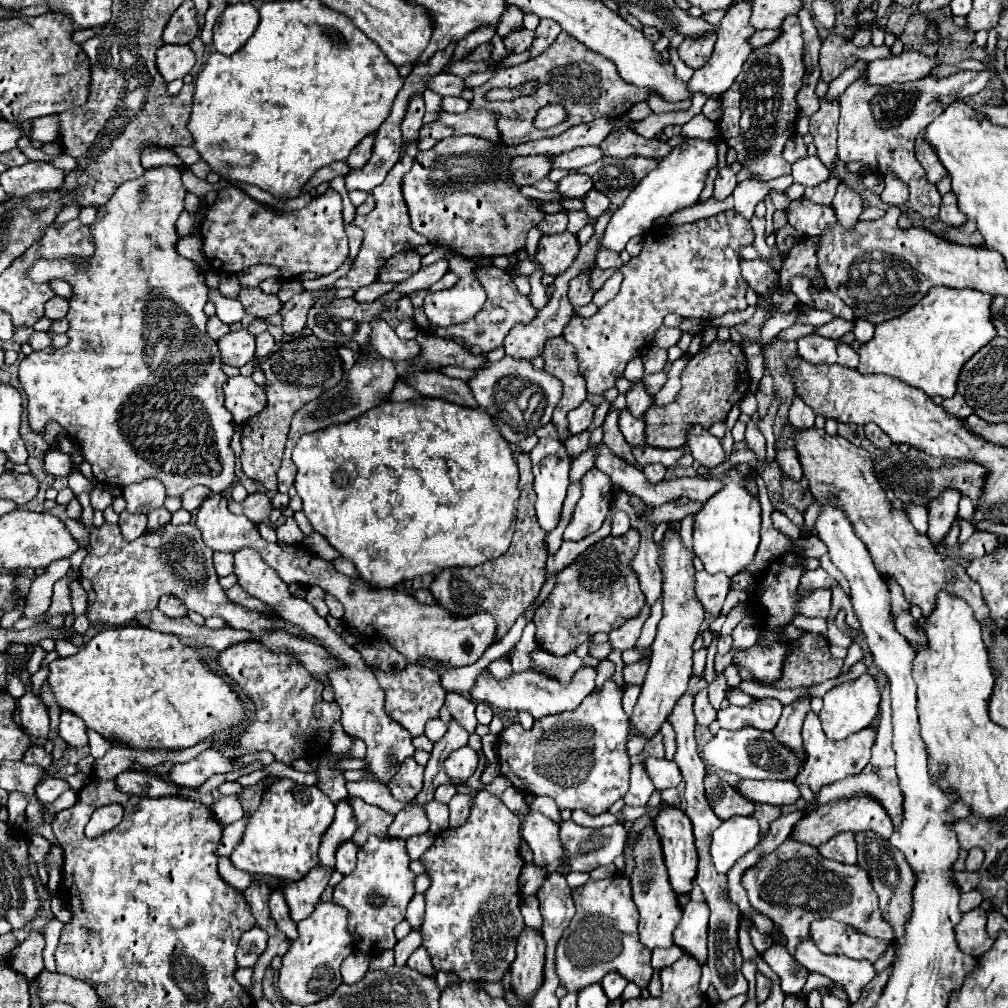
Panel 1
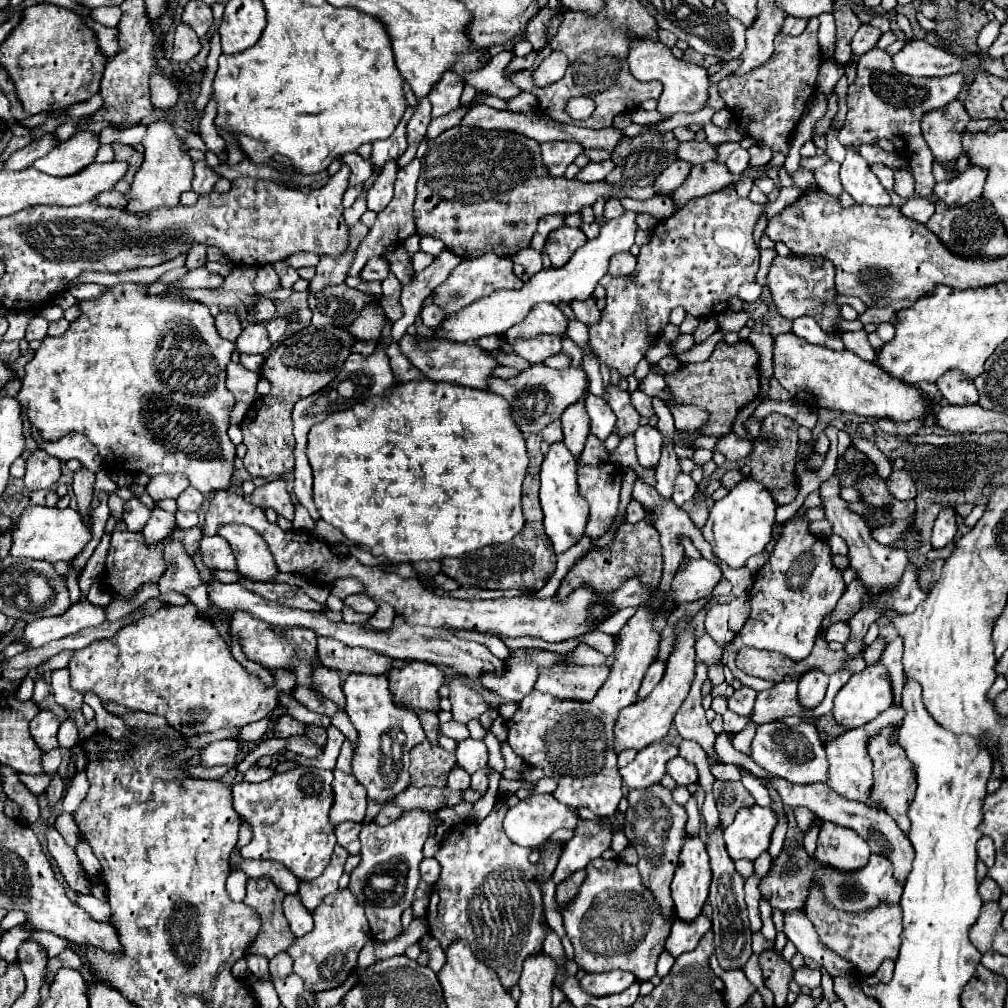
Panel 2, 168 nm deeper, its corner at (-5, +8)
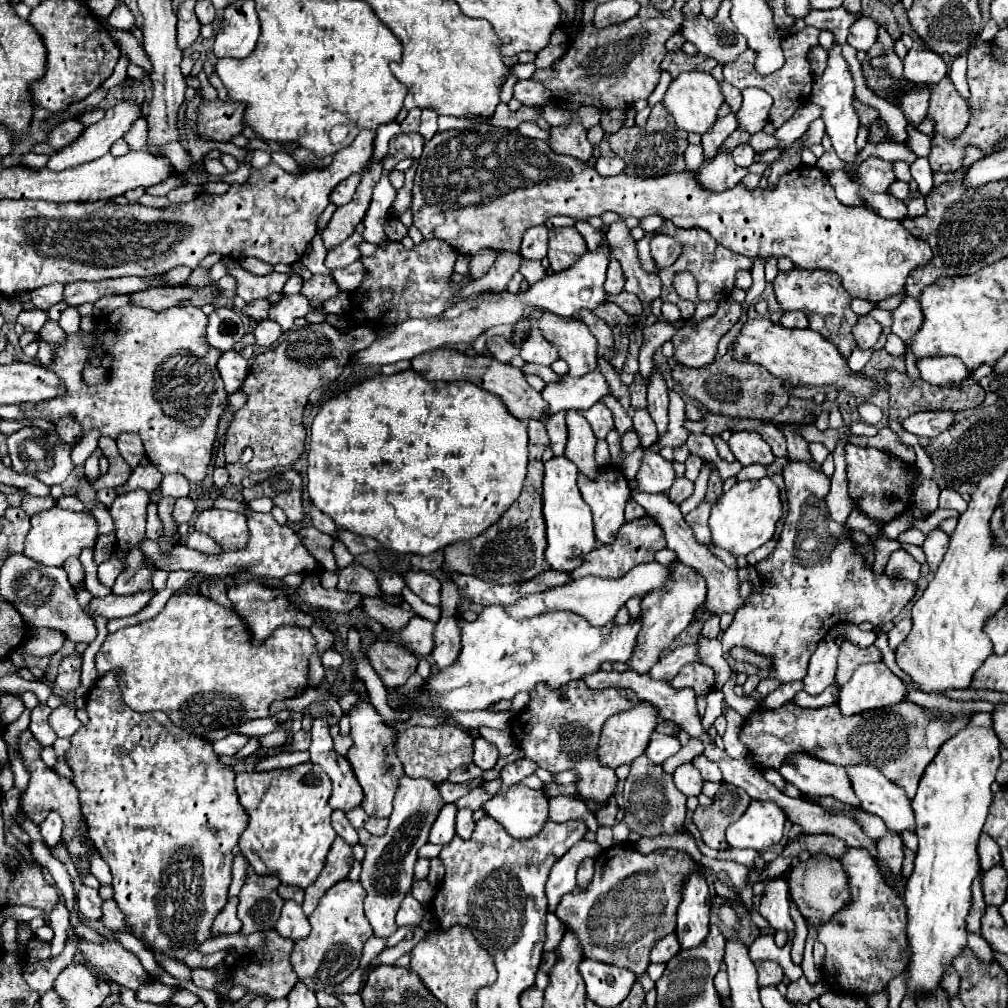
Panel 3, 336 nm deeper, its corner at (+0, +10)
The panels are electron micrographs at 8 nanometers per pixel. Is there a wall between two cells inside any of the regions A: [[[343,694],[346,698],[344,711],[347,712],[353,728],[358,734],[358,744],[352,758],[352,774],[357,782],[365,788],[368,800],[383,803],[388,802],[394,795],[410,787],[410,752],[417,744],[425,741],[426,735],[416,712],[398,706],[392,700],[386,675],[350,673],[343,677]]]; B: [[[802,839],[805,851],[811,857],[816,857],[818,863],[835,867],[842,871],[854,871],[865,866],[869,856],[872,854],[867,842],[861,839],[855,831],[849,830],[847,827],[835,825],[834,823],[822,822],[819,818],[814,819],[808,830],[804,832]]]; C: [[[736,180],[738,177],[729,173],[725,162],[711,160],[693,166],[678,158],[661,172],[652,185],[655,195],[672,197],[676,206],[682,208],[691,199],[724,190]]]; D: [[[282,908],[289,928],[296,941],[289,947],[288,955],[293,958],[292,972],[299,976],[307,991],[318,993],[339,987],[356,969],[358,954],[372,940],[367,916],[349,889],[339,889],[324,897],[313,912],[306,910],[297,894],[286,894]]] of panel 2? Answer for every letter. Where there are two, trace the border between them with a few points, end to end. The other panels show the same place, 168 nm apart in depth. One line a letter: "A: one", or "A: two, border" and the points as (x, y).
A: one
B: two, border (822, 822), (817, 834), (815, 856)
C: two, border (694, 166), (688, 172), (682, 185), (672, 196)
D: two, border (312, 912), (313, 927), (305, 934), (296, 938)

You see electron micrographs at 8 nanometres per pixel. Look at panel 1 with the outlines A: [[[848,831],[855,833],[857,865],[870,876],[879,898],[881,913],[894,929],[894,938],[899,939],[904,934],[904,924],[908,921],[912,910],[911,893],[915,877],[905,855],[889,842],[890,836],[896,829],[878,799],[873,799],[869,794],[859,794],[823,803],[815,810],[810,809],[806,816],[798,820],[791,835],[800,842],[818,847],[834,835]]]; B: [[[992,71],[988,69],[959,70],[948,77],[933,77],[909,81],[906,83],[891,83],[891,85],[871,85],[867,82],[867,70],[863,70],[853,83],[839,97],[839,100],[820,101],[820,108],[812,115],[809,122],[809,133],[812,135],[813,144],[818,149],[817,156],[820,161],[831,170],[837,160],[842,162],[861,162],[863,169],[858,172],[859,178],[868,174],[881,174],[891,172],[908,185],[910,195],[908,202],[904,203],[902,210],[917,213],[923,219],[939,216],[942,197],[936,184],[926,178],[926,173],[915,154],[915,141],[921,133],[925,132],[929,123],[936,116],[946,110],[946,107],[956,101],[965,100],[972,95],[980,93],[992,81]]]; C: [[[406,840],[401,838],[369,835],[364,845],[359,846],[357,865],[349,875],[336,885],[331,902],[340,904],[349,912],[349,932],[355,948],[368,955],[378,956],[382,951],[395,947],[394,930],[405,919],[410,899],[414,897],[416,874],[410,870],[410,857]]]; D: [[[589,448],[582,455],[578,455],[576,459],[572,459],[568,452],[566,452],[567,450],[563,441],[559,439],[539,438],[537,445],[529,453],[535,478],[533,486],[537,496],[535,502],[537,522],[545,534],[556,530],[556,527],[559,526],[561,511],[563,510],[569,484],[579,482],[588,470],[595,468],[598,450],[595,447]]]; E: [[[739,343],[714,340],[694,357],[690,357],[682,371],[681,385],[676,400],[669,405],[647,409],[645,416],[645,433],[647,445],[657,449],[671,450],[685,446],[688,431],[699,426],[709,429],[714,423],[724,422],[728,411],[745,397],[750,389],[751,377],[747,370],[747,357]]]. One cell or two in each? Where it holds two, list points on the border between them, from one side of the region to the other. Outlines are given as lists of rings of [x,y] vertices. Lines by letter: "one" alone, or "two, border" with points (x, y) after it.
A: two, border (855, 833), (870, 829), (883, 835), (888, 840)
B: two, border (838, 101), (838, 121), (836, 127), (837, 159)
C: one
D: two, border (573, 459), (570, 462), (570, 469), (568, 471), (568, 479), (571, 482)
E: one

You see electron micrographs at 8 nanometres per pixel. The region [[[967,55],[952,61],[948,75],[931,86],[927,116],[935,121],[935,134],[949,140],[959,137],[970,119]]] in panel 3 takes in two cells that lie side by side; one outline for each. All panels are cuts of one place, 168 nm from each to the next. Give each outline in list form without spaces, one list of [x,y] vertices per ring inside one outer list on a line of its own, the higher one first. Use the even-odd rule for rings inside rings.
[[[961,55],[952,61],[951,69],[948,71],[948,76],[950,77],[952,83],[956,87],[958,93],[964,100],[969,101],[970,89],[968,86],[968,68],[967,68],[967,55]]]
[[[948,75],[930,89],[927,116],[935,121],[935,134],[949,140],[959,137],[968,126],[969,102],[961,97]]]

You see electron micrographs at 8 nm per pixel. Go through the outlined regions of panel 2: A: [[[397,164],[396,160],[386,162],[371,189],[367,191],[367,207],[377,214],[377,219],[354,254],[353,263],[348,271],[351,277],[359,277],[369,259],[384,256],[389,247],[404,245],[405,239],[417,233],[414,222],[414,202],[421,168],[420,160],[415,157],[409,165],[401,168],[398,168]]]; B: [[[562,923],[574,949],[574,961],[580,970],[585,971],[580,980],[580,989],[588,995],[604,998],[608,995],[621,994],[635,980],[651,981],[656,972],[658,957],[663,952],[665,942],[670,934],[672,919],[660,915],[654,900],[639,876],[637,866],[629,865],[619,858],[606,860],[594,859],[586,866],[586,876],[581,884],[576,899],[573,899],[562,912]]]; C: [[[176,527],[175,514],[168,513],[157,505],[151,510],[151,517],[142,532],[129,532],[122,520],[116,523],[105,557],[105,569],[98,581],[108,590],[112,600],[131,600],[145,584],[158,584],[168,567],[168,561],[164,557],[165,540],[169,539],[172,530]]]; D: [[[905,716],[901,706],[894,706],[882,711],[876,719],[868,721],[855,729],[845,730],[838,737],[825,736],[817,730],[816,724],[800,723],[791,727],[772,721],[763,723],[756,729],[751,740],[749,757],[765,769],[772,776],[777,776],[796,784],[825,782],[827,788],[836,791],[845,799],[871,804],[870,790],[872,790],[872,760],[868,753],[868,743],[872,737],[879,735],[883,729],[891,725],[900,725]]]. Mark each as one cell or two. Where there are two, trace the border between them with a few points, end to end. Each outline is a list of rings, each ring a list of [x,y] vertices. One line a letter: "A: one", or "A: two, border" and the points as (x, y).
A: two, border (398, 168), (393, 182), (392, 197), (376, 213)
B: two, border (587, 973), (622, 969), (628, 970), (636, 979)
C: two, border (142, 532), (143, 538), (148, 543), (164, 540)
D: two, border (824, 742), (822, 747), (827, 762), (827, 777), (824, 781)

